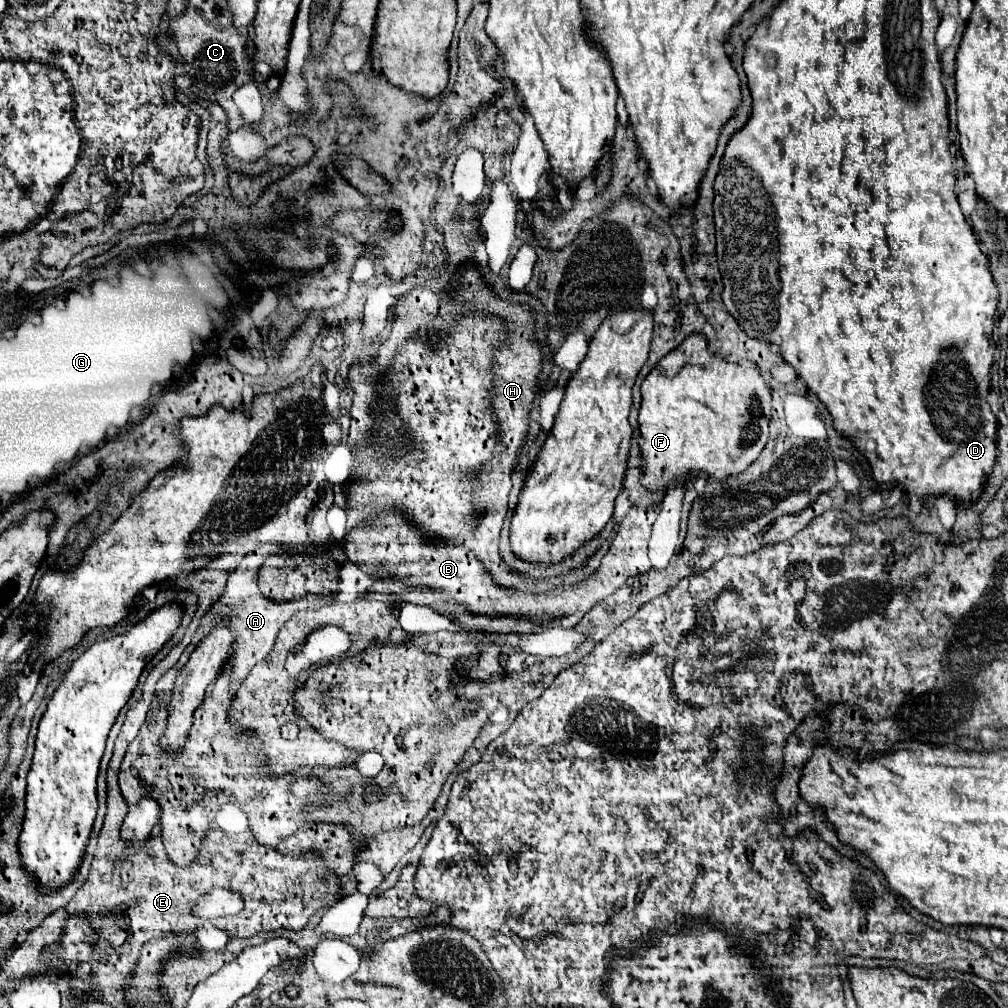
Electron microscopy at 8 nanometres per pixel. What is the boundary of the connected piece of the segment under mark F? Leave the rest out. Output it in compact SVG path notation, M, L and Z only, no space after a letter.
M690 336L678 352L656 364L640 390L640 470L642 484L650 492L666 492L674 480L700 474L714 480L736 476L760 456L768 440L772 394L760 370L714 356L702 336Z

